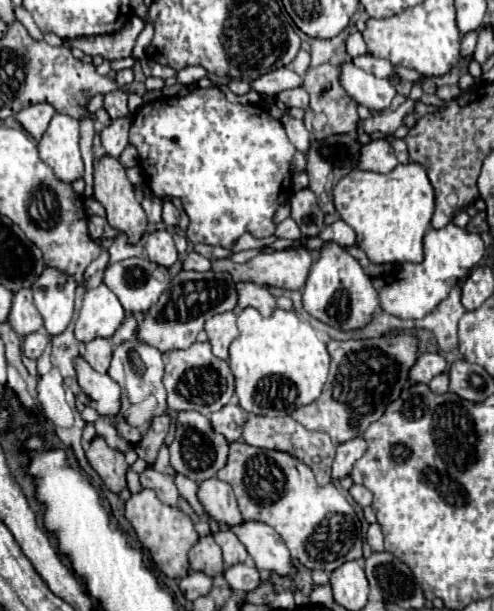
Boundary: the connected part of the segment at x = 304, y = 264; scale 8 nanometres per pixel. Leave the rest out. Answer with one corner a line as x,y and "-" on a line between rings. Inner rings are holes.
294,246
294,248
272,252
272,254
258,254
252,260
248,260
246,264
236,264
232,260
214,260
212,262
214,272
228,272
228,274
232,274
232,278
236,278
236,282
246,280
246,282
254,282
254,284
262,284
262,286
276,286
276,288
286,288
286,290
302,290
310,268
312,268
312,256
308,254
308,250
304,246

